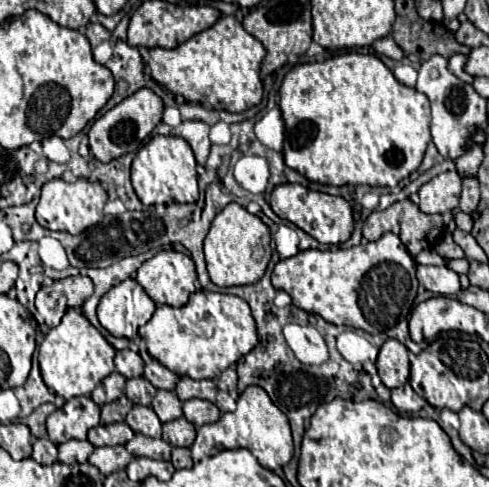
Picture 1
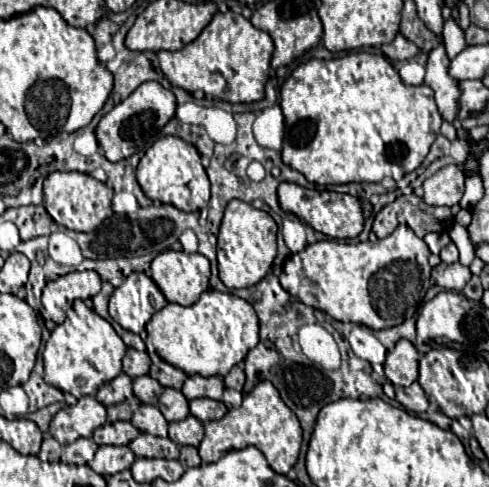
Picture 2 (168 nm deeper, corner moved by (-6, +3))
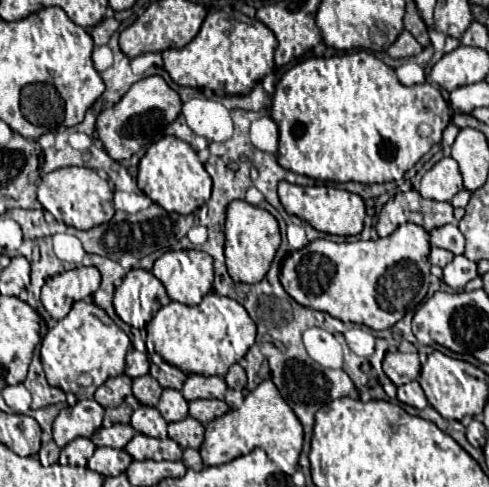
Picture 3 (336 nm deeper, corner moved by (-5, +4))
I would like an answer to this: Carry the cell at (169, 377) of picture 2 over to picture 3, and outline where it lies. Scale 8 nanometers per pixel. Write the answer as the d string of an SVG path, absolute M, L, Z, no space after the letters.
M165 361L159 365L159 377L157 377L157 381L159 381L161 387L171 387L171 389L181 391L185 379L187 379L187 375L181 369L177 369L175 365L169 365Z

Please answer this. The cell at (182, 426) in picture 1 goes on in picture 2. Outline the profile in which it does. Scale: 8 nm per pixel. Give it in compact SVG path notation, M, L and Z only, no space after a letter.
M188 416L180 422L168 424L168 436L180 446L200 446L204 438L204 426L194 416Z

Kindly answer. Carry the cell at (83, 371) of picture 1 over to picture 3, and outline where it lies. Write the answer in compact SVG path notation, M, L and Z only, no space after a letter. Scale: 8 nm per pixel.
M77 301L69 315L43 337L41 343L41 363L43 371L47 375L47 381L53 387L63 389L65 393L73 391L73 383L79 381L79 377L87 375L87 389L81 385L81 397L93 395L99 385L103 385L109 377L121 375L125 369L125 355L131 347L129 337L113 323L113 319L95 303Z

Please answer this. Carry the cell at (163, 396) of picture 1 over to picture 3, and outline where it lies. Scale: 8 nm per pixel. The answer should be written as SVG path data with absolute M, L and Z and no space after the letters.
M165 389L159 403L157 403L157 409L161 411L163 419L167 423L171 421L181 421L187 417L187 401L185 397L181 395L181 391L175 391L175 389Z

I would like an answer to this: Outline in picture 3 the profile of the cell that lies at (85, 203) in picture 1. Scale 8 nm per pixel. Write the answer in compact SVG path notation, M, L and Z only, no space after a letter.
M63 167L57 171L51 171L43 177L37 199L57 221L63 221L69 227L75 229L91 229L99 223L105 223L113 219L113 191L105 179L97 175L97 171L87 167Z

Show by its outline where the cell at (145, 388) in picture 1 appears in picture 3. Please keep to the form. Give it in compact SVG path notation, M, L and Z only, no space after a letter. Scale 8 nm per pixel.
M143 375L143 377L133 379L133 395L137 397L139 403L157 405L161 393L163 393L163 387L151 375Z

